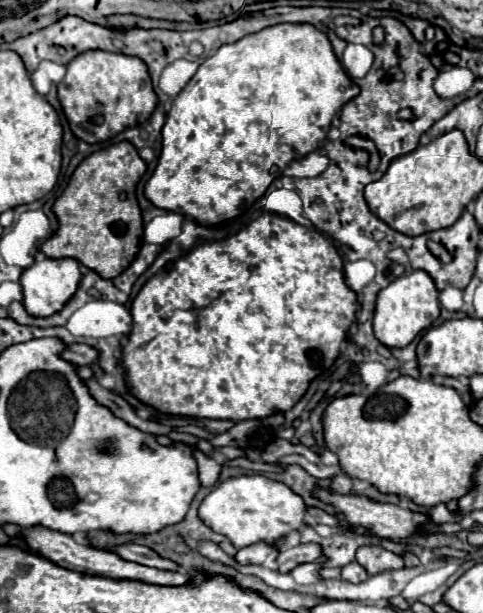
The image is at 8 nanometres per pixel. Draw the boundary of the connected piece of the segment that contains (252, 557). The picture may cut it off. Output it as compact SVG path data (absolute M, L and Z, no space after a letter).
M283 537L283 539L277 539L277 541L273 541L273 543L261 541L261 543L255 543L255 545L249 545L249 547L239 549L237 555L235 555L235 559L237 559L241 565L247 565L247 563L259 563L259 565L261 565L261 563L267 559L269 553L279 551L283 545L285 545L285 537Z

